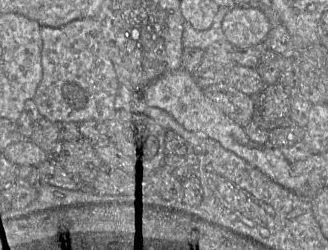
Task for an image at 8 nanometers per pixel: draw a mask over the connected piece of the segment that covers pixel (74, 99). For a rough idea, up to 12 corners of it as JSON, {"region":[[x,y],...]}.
{"region":[[97,17],[42,26],[33,99],[52,122],[112,118],[120,83]]}

